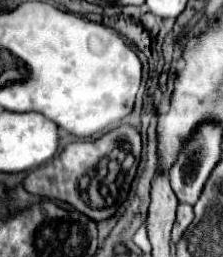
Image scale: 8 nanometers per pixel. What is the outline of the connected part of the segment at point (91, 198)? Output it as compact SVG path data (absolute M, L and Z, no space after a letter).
M130 125L106 133L98 141L76 141L70 143L50 163L30 171L24 179L24 187L30 193L44 195L48 199L60 199L70 203L74 209L86 213L94 221L110 219L116 209L126 201L132 179L140 163L140 133Z

